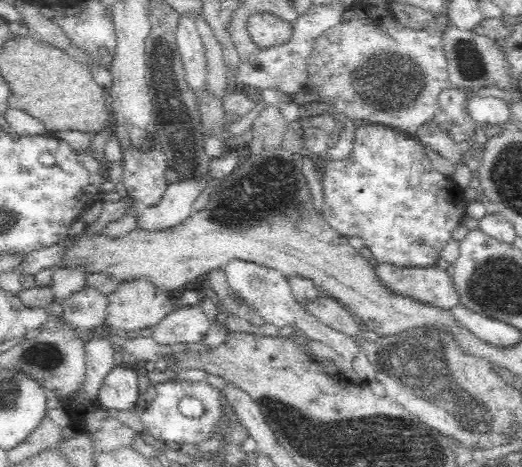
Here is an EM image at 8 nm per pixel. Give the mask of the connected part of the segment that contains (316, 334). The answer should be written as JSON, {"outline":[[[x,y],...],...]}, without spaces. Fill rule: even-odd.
{"outline":[[[237,259],[229,261],[222,269],[225,271],[229,287],[235,291],[237,296],[241,296],[252,306],[255,313],[261,316],[261,319],[266,323],[272,323],[279,329],[287,329],[288,326],[297,327],[309,339],[319,341],[319,343],[334,349],[345,361],[353,361],[357,353],[362,349],[362,345],[353,336],[335,331],[332,327],[327,327],[324,323],[317,321],[312,315],[307,315],[294,298],[287,283],[287,278],[280,271],[257,263],[247,263]]]}

